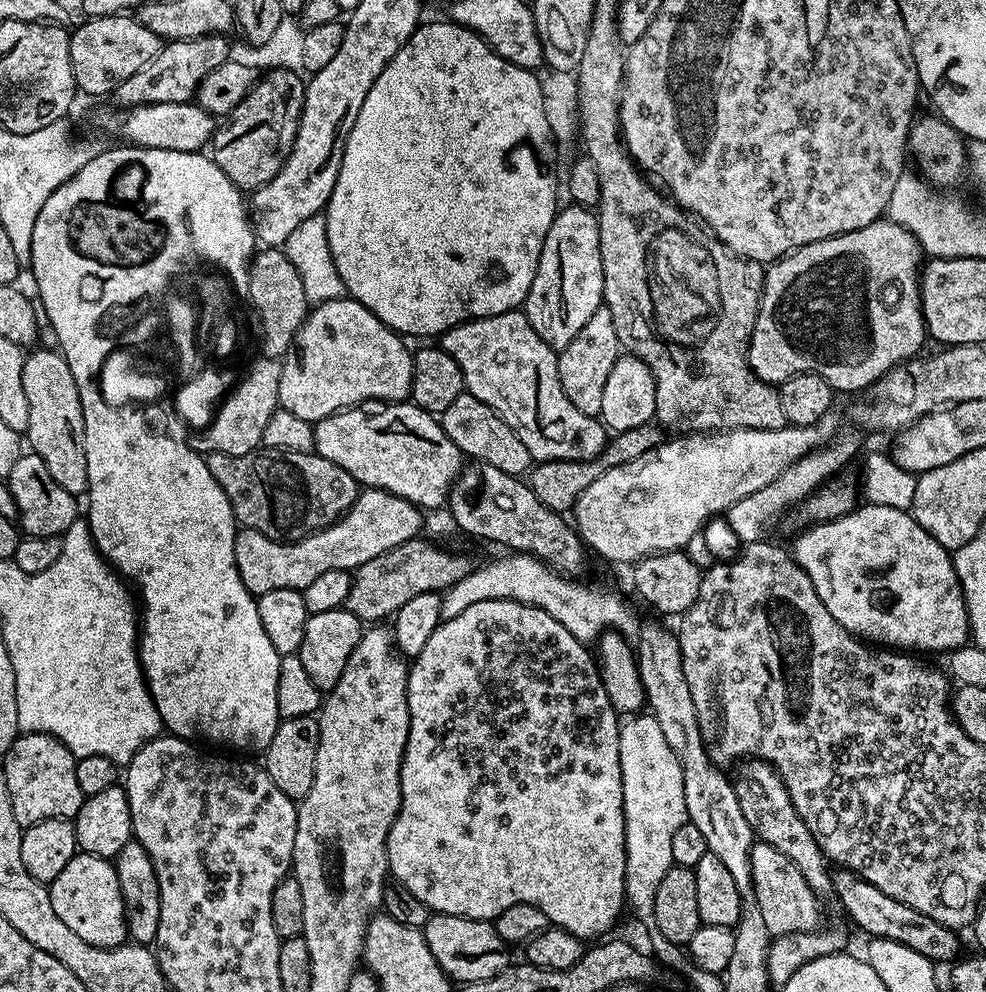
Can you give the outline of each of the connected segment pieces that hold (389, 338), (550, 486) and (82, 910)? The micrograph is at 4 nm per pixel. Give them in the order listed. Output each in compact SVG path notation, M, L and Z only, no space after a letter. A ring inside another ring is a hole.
M351 298L331 300L317 304L307 314L307 320L297 330L291 349L283 357L280 369L280 407L298 414L298 418L313 422L355 408L359 400L372 400L375 396L392 396L400 387L407 385L412 378L410 352L404 349L405 341L392 329L387 328L373 312L366 310L358 301ZM340 383L348 393L345 396L327 396L332 384Z
M652 422L638 426L634 430L617 432L605 444L603 452L600 453L597 459L546 460L537 463L530 472L530 477L532 476L530 486L536 497L550 510L561 514L567 513L567 508L568 511L575 509L576 500L582 494L582 490L586 490L586 486L590 486L590 482L594 482L594 478L601 476L608 468L622 466L626 462L646 454L651 448L657 448L660 444L665 443L665 440L665 429Z
M80 852L66 862L66 870L52 880L48 893L54 914L58 914L58 918L62 918L62 922L82 938L82 942L99 948L116 948L128 940L124 899L118 886L116 866L111 859Z

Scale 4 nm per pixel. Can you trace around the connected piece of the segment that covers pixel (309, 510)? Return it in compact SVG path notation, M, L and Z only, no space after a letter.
M261 447L245 456L231 456L221 452L209 452L206 456L210 474L222 486L237 521L245 528L259 528L269 534L289 532L292 540L301 540L311 532L320 532L326 525L339 520L356 501L361 485L342 466L311 452L279 452L277 448Z

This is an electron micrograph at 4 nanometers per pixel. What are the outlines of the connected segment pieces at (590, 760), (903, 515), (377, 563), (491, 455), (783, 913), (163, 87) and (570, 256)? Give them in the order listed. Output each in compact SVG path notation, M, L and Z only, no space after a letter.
M492 600L477 602L456 618L441 620L434 634L430 634L430 642L422 646L422 654L411 661L408 669L410 730L400 771L400 809L388 835L388 871L395 883L406 886L406 890L410 890L410 894L433 913L492 922L510 906L529 904L538 906L542 914L546 914L549 925L565 928L580 940L592 942L608 934L603 932L610 931L620 911L625 911L626 834L620 761L622 720L606 694L606 686L602 686L597 661L587 650L584 642L574 638L545 610L520 601Z
M865 503L842 518L805 529L797 538L796 545L791 545L790 551L798 566L806 570L810 582L814 582L814 590L818 590L818 598L822 598L822 606L834 614L847 632L865 642L892 650L917 648L920 652L947 654L953 648L963 648L969 643L968 607L949 549L930 538L930 534L918 526L911 511Z
M417 538L402 546L394 546L394 550L386 550L386 554L378 554L378 558L370 558L370 562L355 569L346 607L361 622L384 622L395 617L396 612L402 610L406 602L410 602L410 598L418 598L418 594L430 594L431 592L443 593L470 575L473 569L474 563L470 557L455 556L454 553L447 552L446 549L439 548L436 544L427 544L424 538Z
M465 390L454 399L438 419L446 438L450 438L450 442L454 442L454 446L458 446L465 457L495 466L502 470L502 474L511 476L523 477L533 467L532 455L530 450L526 450L526 446L522 446L522 438L518 438L518 434L514 434L514 430L506 426L504 419L490 410L490 406L486 406L486 402L478 402L478 398L471 396L468 391Z
M753 843L750 850L750 874L754 882L754 894L758 902L758 910L762 910L762 918L766 921L766 930L772 937L814 932L821 927L821 901L810 890L806 878L802 878L802 870L769 844Z
M227 35L192 36L189 40L169 40L163 45L154 58L154 62L146 62L138 74L126 78L122 86L118 86L114 99L121 104L121 109L137 108L143 104L161 104L162 102L178 102L187 104L193 99L206 74L222 66L222 62L230 59Z
M569 203L567 207L568 208L561 207L559 211L556 212L554 222L546 234L546 242L542 244L542 254L538 258L536 277L522 305L522 311L524 315L528 317L530 326L534 326L538 338L542 338L542 342L546 342L554 350L562 349L570 342L574 342L574 338L578 338L578 330L582 330L582 326L586 326L587 320L594 315L594 310L598 310L604 303L604 279L602 278L602 254L600 253L600 221L597 213L590 208L581 208L578 204Z

